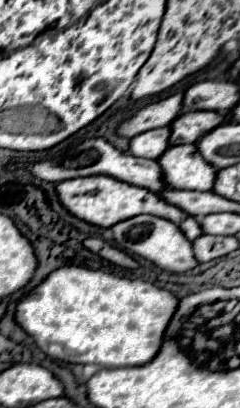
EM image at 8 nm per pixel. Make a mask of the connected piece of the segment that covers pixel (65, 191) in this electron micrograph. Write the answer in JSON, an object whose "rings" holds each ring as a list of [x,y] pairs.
{"rings":[[[111,176],[73,178],[73,180],[59,182],[55,186],[55,190],[57,190],[61,206],[67,212],[71,212],[75,218],[79,218],[87,224],[93,224],[93,226],[111,228],[113,224],[117,224],[121,220],[127,220],[127,218],[133,218],[133,216],[139,216],[139,214],[153,214],[153,216],[161,216],[161,218],[171,220],[173,224],[177,224],[189,240],[195,240],[197,236],[203,234],[199,222],[193,216],[185,214],[183,210],[177,210],[177,206],[169,206],[167,202],[161,202],[161,198],[157,198],[157,194],[153,194],[147,188],[139,188],[139,186],[115,180]]]}

